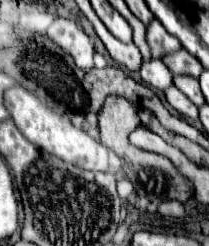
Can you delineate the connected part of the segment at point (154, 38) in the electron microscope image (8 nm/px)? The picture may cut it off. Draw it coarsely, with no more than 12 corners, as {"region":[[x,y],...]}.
{"region":[[158,20],[148,26],[146,40],[154,58],[176,52],[182,44]]}

